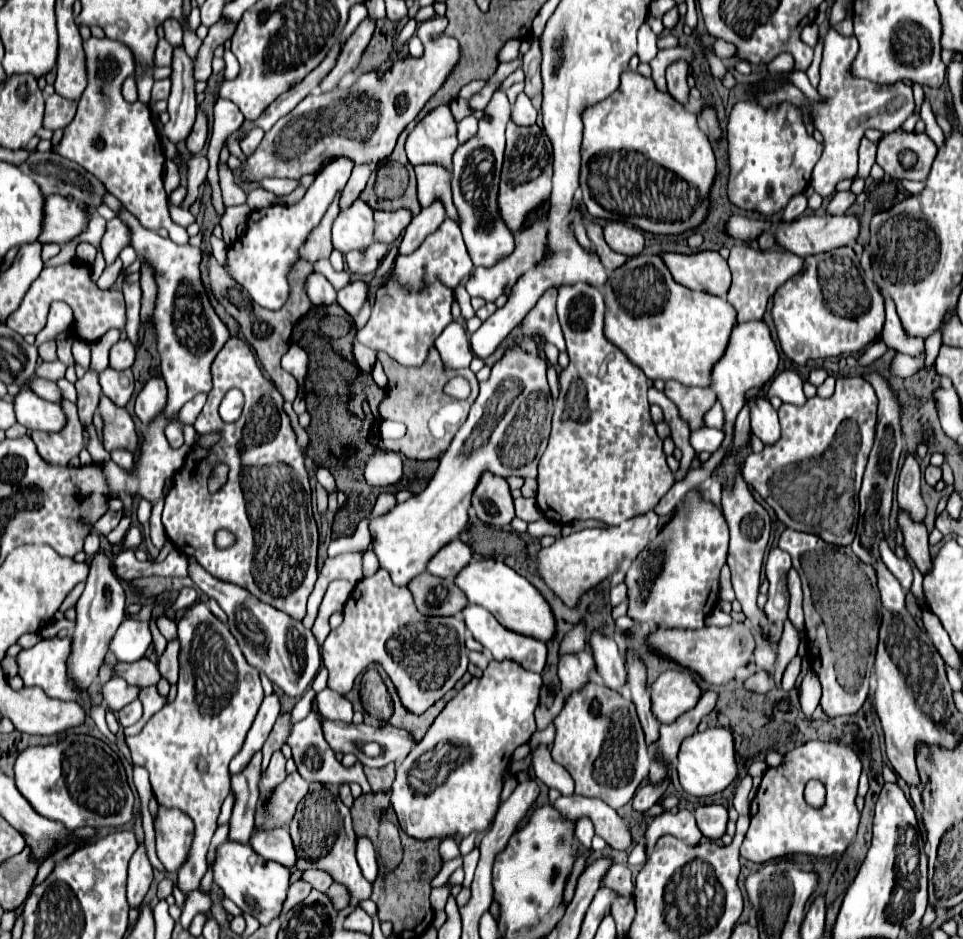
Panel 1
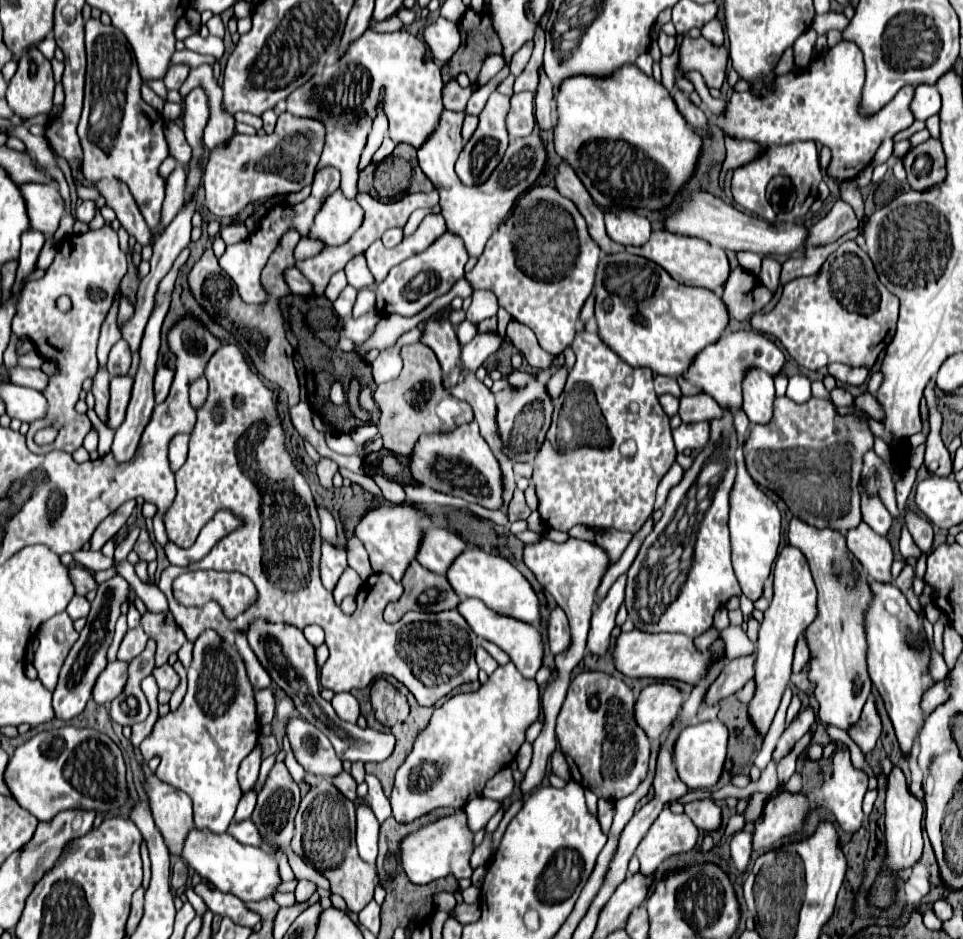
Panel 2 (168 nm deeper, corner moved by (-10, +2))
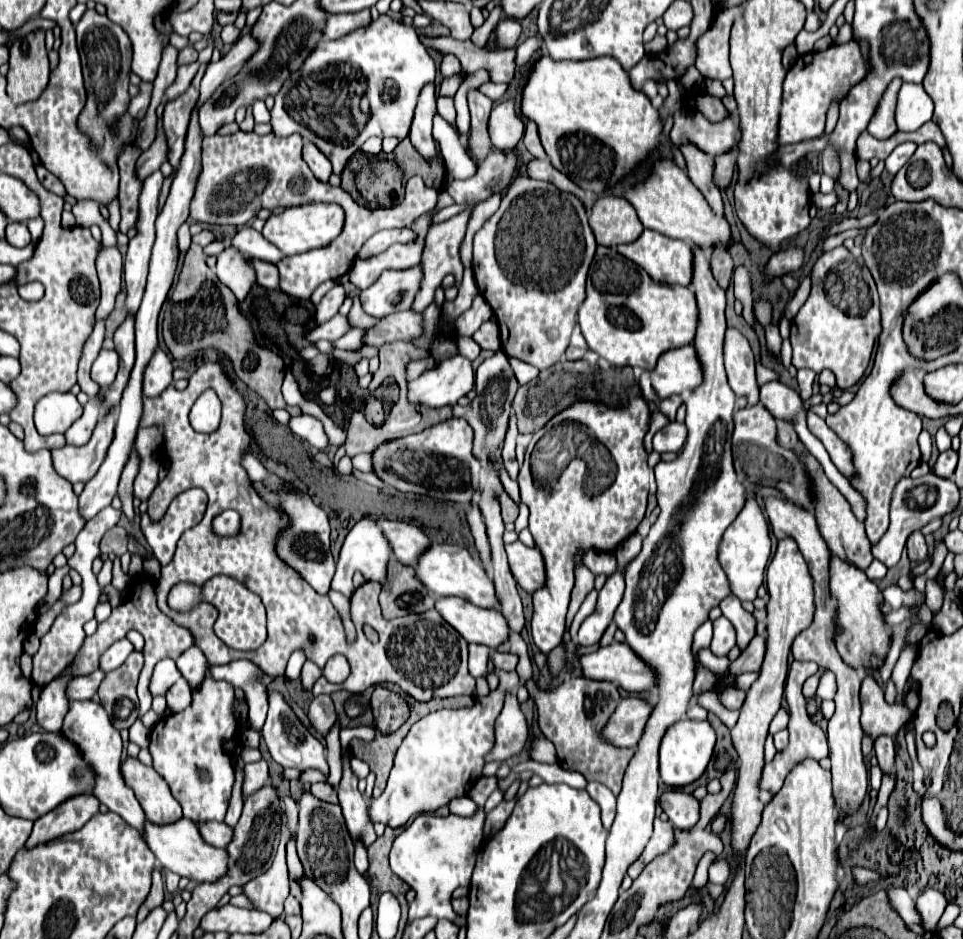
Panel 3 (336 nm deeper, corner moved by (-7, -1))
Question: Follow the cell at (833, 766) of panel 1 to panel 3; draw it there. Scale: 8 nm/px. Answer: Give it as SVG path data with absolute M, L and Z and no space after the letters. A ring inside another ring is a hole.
M867 673L861 681L861 707L861 725L873 739L879 735L895 735L913 715L905 705L887 705L883 689L871 673Z

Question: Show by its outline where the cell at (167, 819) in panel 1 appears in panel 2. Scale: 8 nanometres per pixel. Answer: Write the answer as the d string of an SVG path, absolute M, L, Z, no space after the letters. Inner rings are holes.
M150 776L144 782L144 790L148 794L154 822L170 854L180 856L180 844L184 844L184 836L188 836L188 830L194 828L192 800L184 792L162 784L156 776Z

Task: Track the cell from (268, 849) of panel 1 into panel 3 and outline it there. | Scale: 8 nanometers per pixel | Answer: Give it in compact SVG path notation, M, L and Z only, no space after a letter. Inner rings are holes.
M197 823L197 827L205 843L213 847L227 847L227 843L233 837L233 829L227 827L225 823Z

